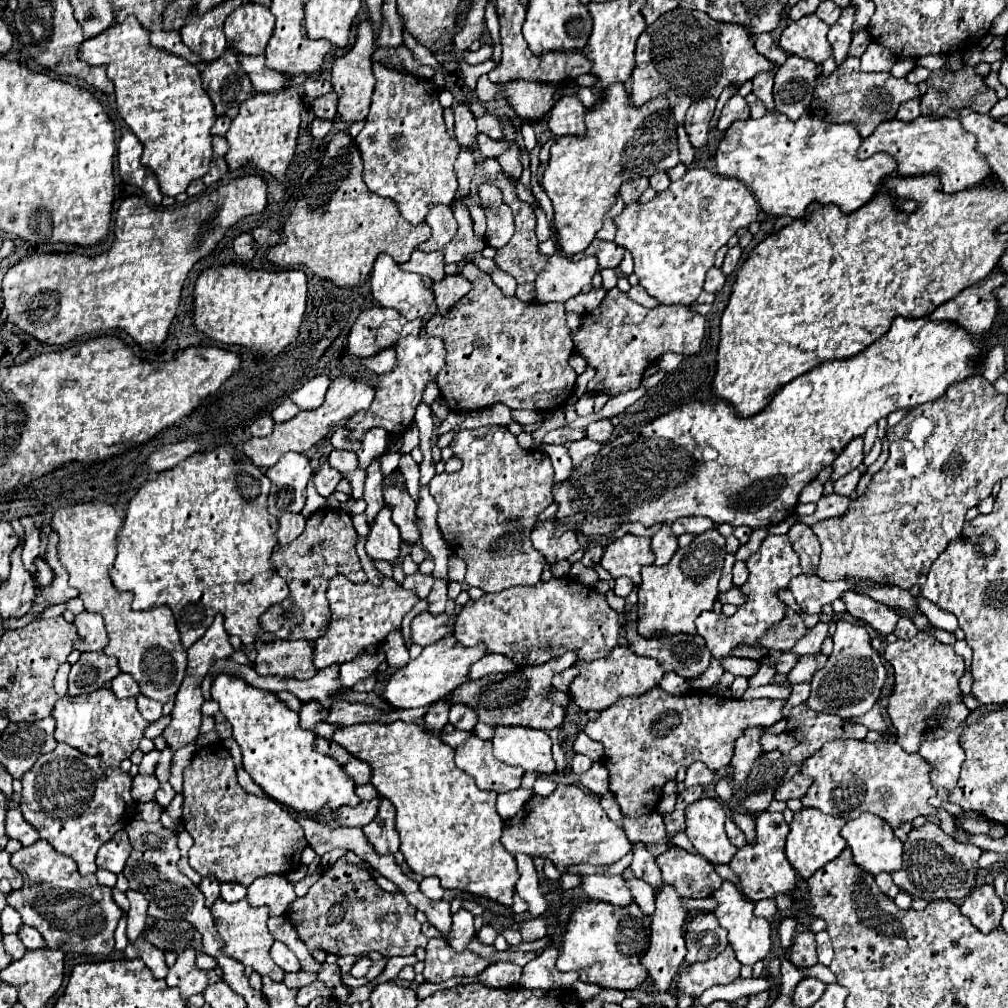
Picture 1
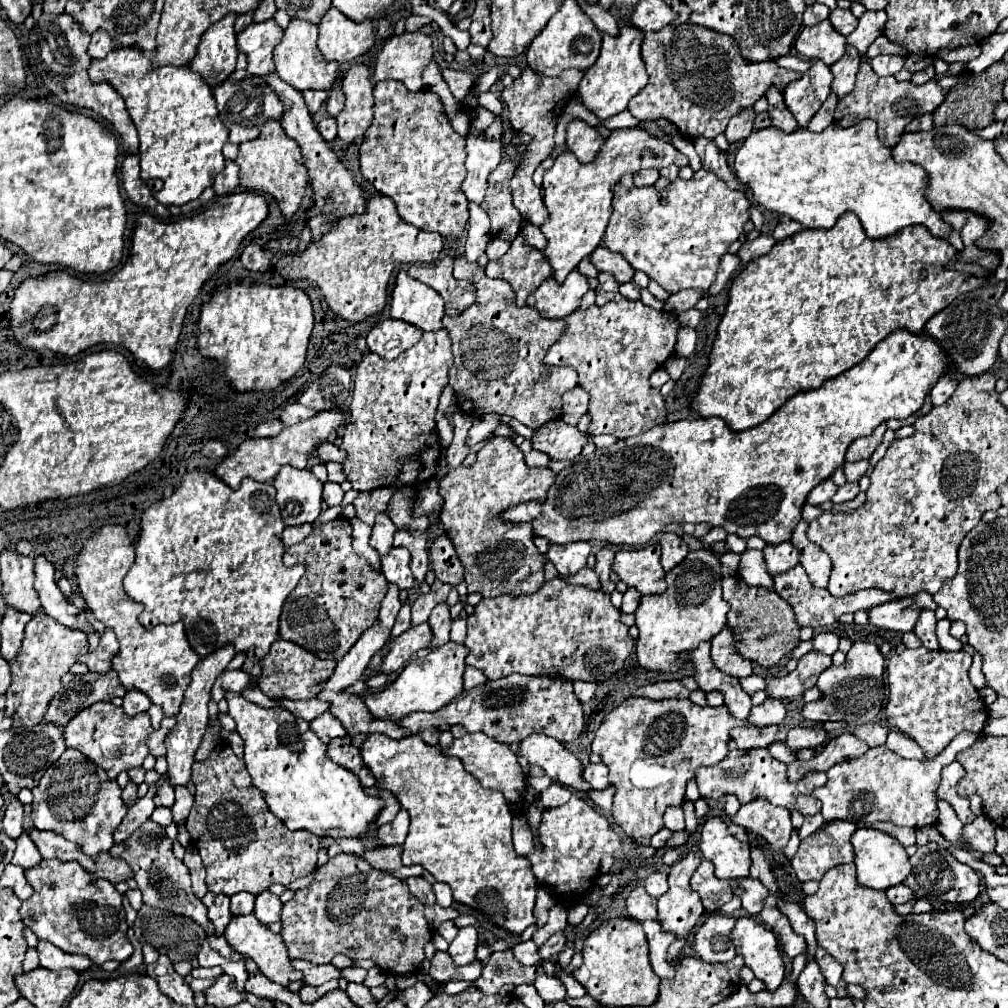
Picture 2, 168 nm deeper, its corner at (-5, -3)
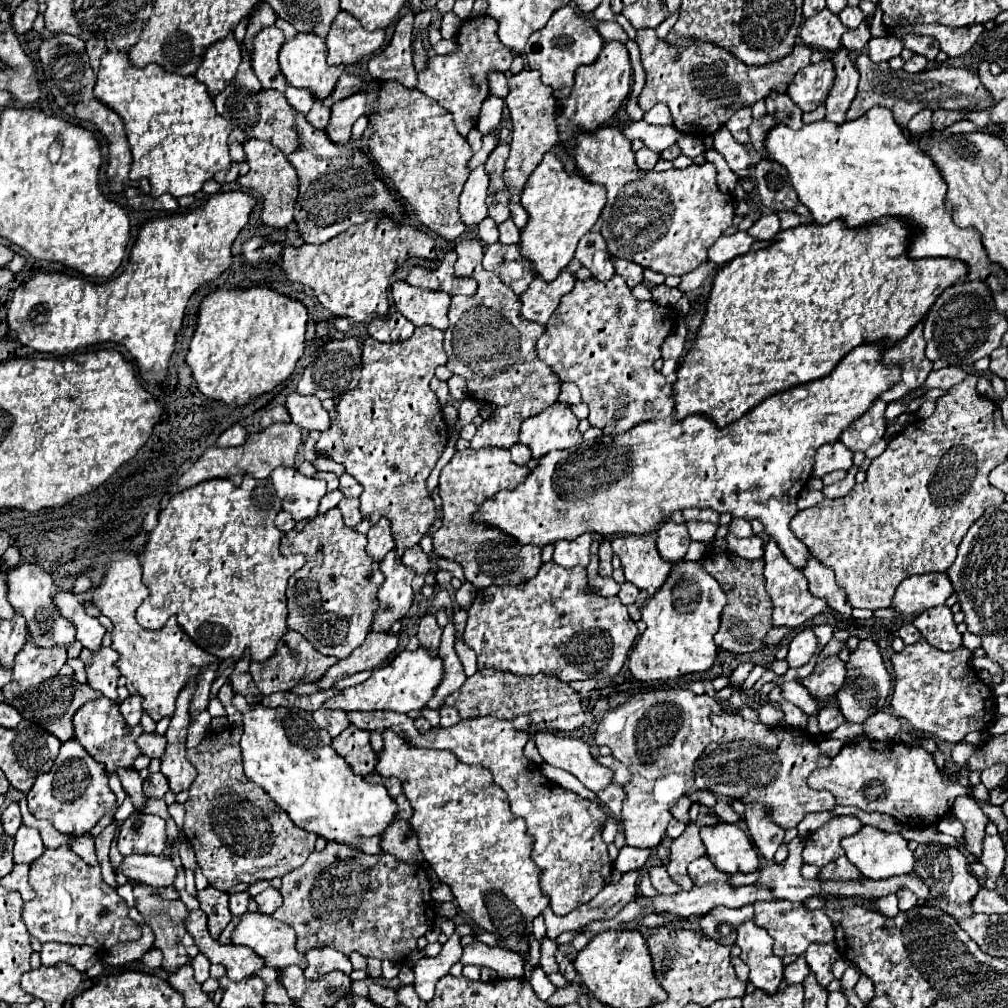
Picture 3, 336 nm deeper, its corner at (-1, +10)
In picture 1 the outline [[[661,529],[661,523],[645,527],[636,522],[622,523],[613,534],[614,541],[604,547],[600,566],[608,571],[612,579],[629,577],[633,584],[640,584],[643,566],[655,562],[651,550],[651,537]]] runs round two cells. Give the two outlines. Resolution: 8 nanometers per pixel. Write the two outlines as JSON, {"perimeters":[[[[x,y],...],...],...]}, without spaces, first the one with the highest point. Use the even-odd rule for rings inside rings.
{"perimeters":[[[[639,521],[622,523],[615,530],[613,538],[621,539],[623,535],[627,534],[651,538],[659,529],[661,529],[661,523],[656,523],[655,525],[651,525],[651,527],[645,527],[643,524],[639,523]]],[[[633,534],[623,535],[621,539],[614,538],[614,541],[604,547],[600,566],[609,572],[612,579],[629,577],[633,584],[639,585],[642,581],[642,567],[655,562],[650,543],[650,537],[637,537]]]]}

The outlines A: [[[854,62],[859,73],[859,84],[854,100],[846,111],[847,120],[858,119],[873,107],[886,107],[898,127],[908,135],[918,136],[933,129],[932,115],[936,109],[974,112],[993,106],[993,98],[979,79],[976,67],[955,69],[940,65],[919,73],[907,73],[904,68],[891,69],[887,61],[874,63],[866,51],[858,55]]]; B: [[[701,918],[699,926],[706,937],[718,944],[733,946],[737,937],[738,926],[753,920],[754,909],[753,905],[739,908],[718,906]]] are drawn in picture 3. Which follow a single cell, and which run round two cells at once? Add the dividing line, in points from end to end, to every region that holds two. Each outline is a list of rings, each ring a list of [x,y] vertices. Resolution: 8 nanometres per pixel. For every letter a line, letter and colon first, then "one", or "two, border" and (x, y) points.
A: two, border (933, 111), (929, 108), (923, 108), (916, 112), (909, 119), (906, 130)
B: one

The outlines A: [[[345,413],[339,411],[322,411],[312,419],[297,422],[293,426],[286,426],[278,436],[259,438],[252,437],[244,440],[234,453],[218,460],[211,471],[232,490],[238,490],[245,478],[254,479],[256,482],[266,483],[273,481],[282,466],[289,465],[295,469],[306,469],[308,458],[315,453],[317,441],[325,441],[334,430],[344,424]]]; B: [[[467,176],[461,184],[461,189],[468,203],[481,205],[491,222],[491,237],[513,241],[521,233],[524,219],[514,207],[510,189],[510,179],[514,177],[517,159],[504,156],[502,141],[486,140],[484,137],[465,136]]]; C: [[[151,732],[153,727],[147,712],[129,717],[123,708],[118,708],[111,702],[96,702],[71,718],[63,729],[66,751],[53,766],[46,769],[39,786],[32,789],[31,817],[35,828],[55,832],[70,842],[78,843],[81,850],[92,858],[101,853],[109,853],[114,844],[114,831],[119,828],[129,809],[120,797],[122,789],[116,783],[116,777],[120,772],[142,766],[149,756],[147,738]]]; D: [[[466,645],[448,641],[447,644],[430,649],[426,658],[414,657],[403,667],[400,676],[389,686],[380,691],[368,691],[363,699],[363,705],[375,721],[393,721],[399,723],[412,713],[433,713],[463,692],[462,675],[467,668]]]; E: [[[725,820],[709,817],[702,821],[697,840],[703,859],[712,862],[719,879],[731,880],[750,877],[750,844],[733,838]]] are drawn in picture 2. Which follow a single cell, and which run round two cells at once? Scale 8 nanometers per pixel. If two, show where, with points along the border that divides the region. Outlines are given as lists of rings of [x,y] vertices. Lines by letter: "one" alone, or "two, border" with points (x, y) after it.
A: one
B: two, border (504, 156), (487, 176), (487, 188), (481, 205)
C: two, border (67, 748), (73, 747), (78, 749), (95, 765), (101, 767), (111, 780), (115, 781)
D: one
E: one

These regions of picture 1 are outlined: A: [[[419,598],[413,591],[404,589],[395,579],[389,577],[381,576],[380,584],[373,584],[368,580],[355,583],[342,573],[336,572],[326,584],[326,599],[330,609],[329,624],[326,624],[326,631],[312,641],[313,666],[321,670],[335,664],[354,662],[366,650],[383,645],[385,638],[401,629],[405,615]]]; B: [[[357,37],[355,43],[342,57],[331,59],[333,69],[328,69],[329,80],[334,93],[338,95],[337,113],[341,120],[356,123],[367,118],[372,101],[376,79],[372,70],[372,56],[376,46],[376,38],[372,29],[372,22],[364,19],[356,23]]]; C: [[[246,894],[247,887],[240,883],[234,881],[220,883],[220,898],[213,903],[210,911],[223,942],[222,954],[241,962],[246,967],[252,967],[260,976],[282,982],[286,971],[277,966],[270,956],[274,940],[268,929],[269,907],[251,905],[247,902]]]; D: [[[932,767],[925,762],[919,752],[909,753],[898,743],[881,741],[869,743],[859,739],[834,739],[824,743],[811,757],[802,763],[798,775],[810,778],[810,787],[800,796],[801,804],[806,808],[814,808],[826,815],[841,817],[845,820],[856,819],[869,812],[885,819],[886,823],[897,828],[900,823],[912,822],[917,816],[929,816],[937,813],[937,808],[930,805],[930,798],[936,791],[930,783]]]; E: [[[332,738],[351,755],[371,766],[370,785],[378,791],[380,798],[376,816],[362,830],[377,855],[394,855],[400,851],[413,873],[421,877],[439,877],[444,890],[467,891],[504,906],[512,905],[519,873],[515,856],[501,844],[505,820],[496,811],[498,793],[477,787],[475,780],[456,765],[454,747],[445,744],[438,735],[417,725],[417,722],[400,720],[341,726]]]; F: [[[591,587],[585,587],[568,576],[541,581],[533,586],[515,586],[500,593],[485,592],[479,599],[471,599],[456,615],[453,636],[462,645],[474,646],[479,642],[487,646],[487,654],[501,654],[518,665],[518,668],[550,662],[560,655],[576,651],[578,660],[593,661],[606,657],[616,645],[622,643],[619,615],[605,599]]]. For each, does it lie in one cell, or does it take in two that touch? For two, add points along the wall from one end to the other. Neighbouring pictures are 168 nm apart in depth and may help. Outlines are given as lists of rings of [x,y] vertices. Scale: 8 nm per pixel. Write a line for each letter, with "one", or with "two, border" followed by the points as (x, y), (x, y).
A: one
B: one
C: two, border (220, 898), (222, 897), (229, 902), (246, 898)
D: one
E: two, border (380, 798), (386, 798), (395, 812), (393, 825), (399, 838), (399, 850)
F: one

